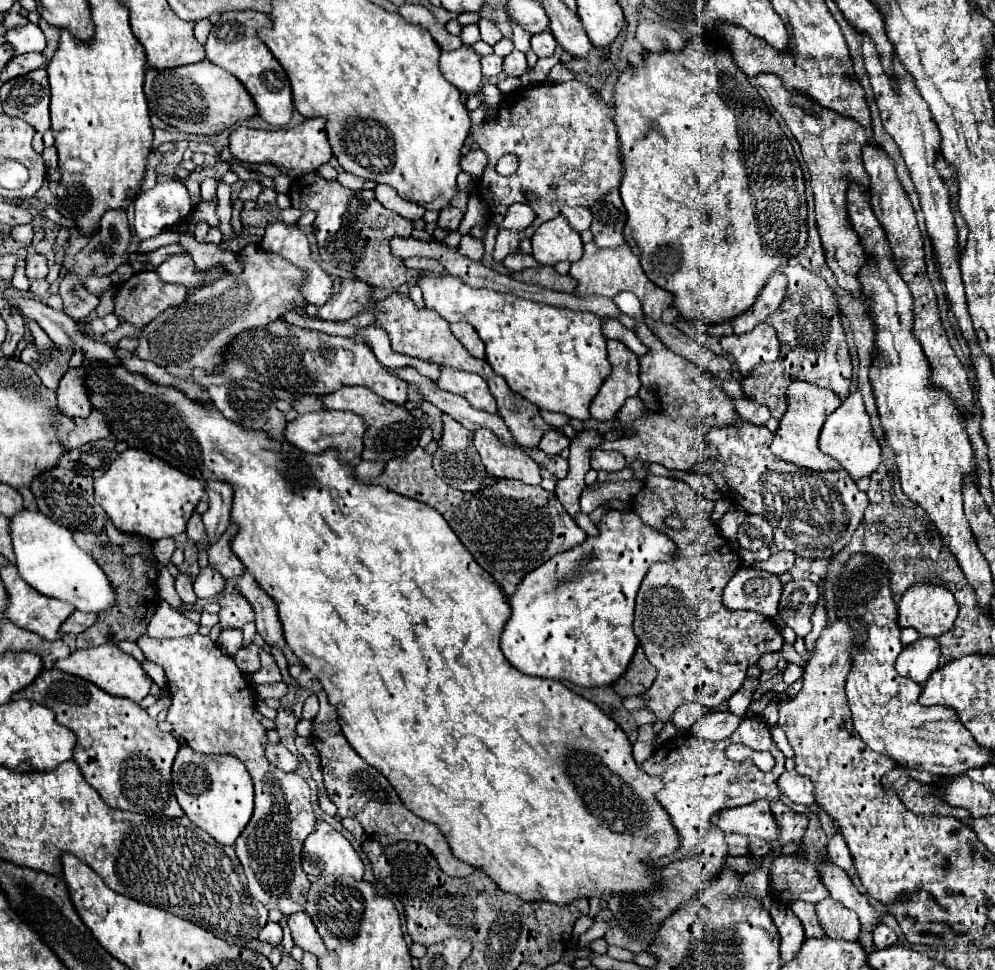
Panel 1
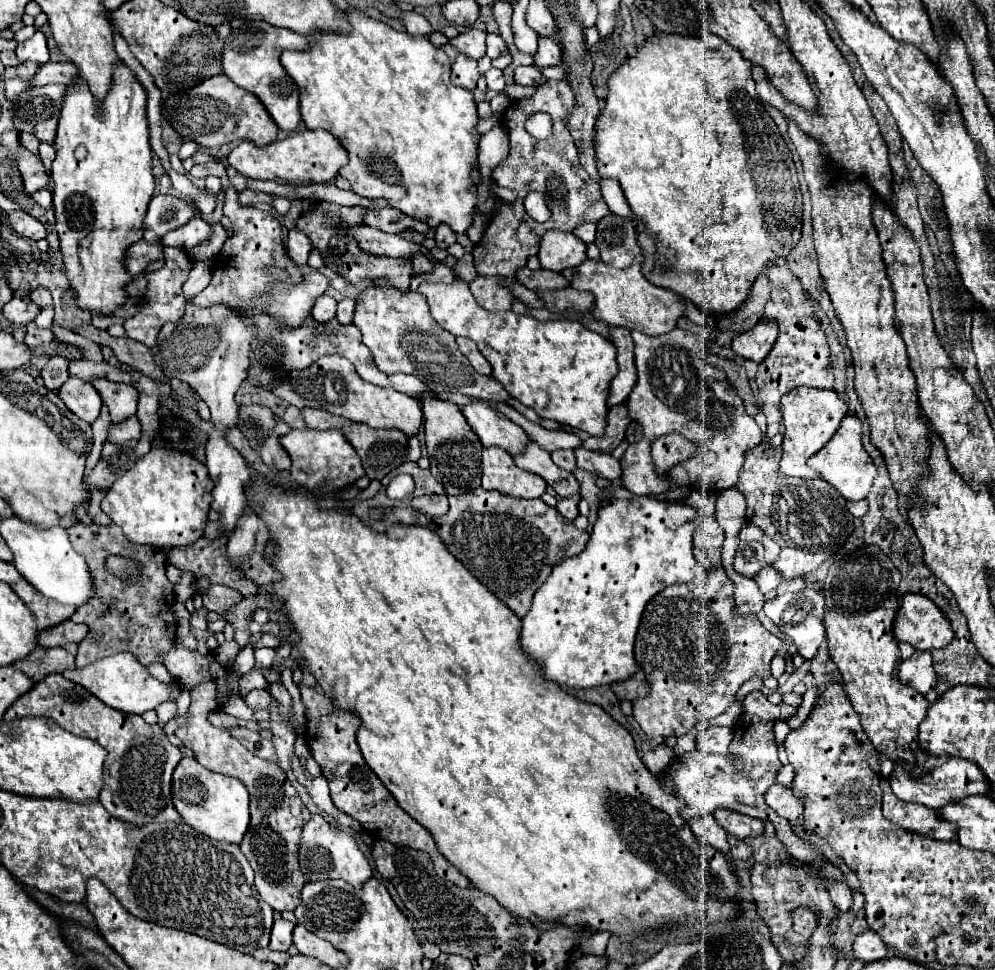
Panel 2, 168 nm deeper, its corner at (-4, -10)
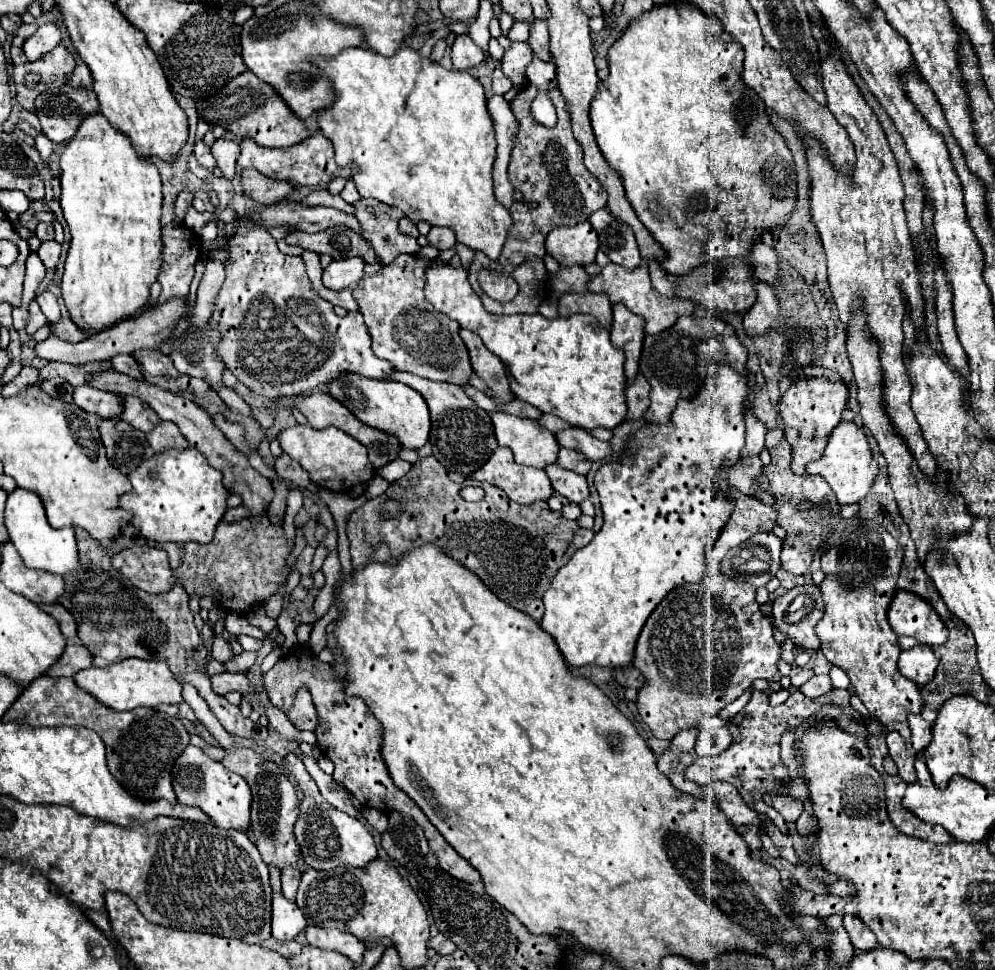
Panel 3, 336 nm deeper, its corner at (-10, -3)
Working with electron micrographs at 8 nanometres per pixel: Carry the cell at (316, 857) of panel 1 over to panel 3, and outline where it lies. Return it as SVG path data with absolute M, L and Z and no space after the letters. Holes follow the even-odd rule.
M293 752L285 756L283 768L297 780L297 784L303 792L303 800L299 806L299 820L295 822L295 838L297 838L301 856L307 866L311 866L315 870L331 870L331 868L347 866L347 864L365 866L377 858L377 848L375 848L373 836L369 834L365 824L347 816L341 810L333 808L329 802L325 802L317 784L305 770L303 762Z

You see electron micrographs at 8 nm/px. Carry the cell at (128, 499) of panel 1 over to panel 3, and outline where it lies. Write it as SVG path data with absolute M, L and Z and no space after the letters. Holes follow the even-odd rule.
M197 448L163 450L155 454L151 460L143 460L143 464L139 464L139 468L135 468L129 474L129 480L133 484L133 492L121 496L119 506L133 512L133 526L139 528L147 540L179 542L179 544L187 544L187 542L209 544L213 540L215 528L227 510L229 492L223 486L223 474L211 468L207 458Z

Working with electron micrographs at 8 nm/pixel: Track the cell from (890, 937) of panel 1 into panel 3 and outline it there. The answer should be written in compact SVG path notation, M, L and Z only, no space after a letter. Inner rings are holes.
M845 914L845 916L843 916L843 926L845 926L845 930L849 932L853 946L855 946L859 952L865 952L867 948L875 948L875 946L877 946L875 934L871 934L871 930L869 930L855 914Z

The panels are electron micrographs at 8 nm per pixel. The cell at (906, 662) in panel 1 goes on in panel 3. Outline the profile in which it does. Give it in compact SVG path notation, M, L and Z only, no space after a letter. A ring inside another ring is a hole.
M917 644L909 650L903 650L899 656L899 672L919 686L927 684L927 680L935 676L935 668L937 668L937 658L933 650L925 644Z

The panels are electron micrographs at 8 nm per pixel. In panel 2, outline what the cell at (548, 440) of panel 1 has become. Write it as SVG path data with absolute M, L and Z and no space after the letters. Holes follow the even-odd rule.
M557 449L551 453L551 459L555 465L559 465L561 469L567 469L567 471L573 471L575 469L575 455L573 455L573 449Z

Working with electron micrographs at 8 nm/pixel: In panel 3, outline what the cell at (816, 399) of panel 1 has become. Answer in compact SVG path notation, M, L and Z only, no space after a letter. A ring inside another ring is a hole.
M823 376L799 378L789 390L783 394L779 402L779 416L783 420L785 440L793 448L793 472L805 474L805 464L811 460L819 460L827 446L827 436L841 422L841 412L847 406L847 384L841 380L829 380Z

